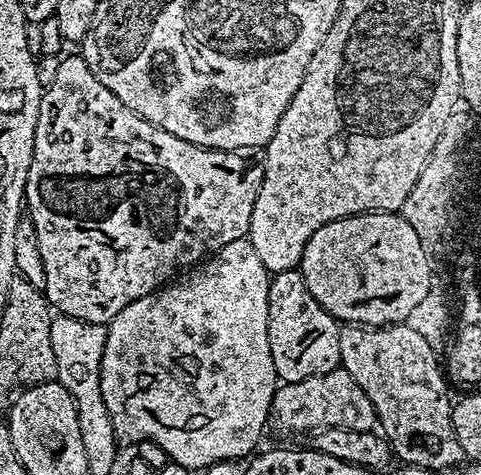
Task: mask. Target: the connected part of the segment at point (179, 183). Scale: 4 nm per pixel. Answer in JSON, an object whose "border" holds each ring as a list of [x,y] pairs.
{"border":[[[75,54],[67,57],[64,55],[60,59],[56,73],[51,80],[46,81],[37,114],[35,153],[31,156],[30,170],[30,175],[37,185],[37,199],[31,204],[33,206],[29,212],[29,219],[34,224],[37,246],[40,248],[41,261],[44,262],[45,292],[52,301],[91,299],[130,302],[155,291],[164,282],[170,281],[180,270],[202,261],[208,254],[218,252],[229,242],[240,239],[250,229],[253,206],[259,193],[259,183],[263,181],[261,160],[260,157],[255,157],[258,155],[254,151],[203,148],[199,144],[185,142],[169,134],[169,130],[159,128],[144,116],[140,116],[106,79],[103,81],[98,78],[103,79],[97,75],[96,69],[88,66],[82,55]]]}

